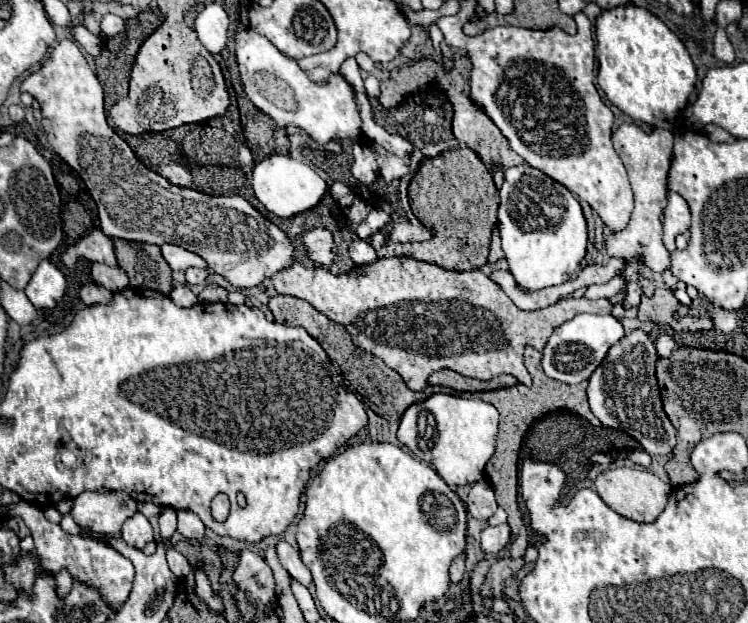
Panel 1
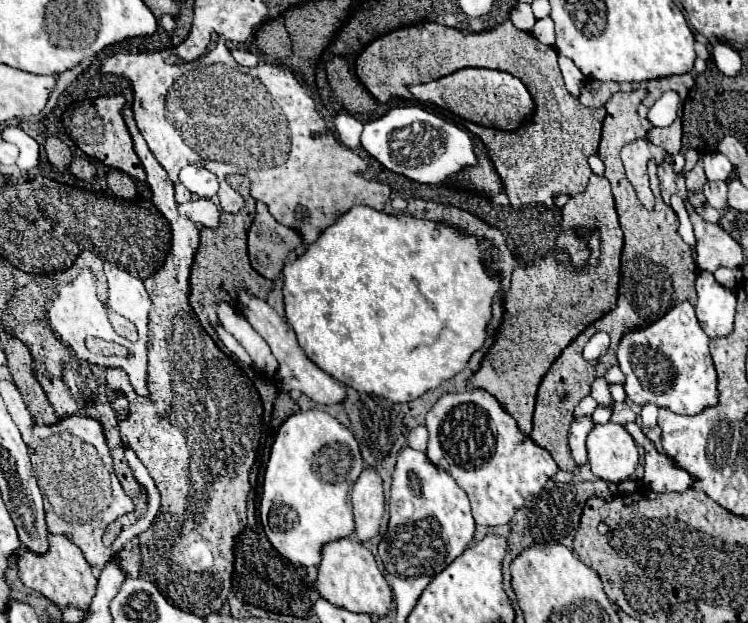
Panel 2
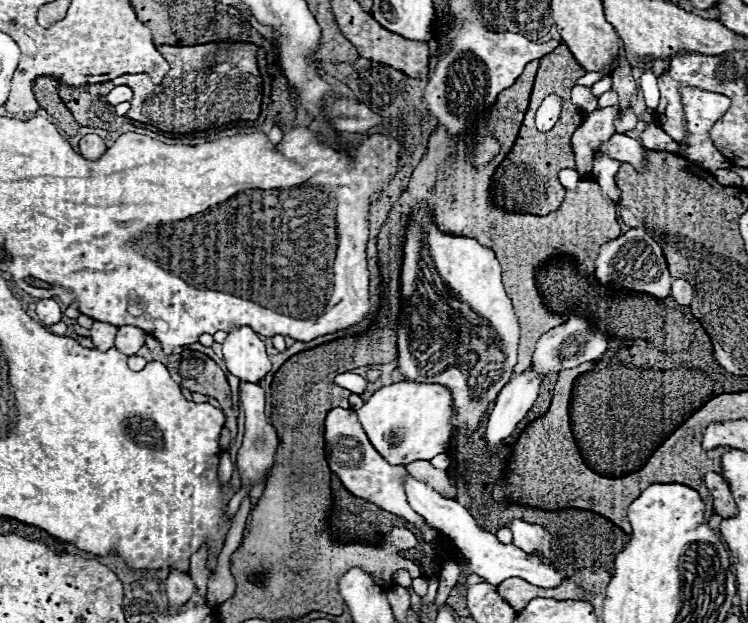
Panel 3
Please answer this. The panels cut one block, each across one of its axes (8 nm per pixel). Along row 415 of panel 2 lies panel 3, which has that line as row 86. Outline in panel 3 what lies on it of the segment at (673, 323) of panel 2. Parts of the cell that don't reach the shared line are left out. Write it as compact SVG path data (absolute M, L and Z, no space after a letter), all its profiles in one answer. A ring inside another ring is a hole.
M682 86L680 88L680 98L682 98L682 108L684 108L684 126L686 126L686 138L680 142L680 150L686 160L702 166L704 170L716 172L720 168L730 168L732 164L718 152L718 148L710 140L710 128L716 120L720 120L726 110L730 108L730 98L724 94L692 88L692 86Z

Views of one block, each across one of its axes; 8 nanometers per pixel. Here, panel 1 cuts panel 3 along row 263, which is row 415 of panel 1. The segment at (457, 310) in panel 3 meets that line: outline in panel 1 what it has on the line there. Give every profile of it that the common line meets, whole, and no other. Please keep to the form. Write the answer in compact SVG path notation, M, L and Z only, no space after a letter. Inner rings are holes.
M432 394L428 400L412 404L404 412L398 428L398 440L406 444L414 456L428 462L450 488L466 486L484 478L484 466L494 454L496 434L498 434L498 410L492 404L482 400L466 400L452 394Z

